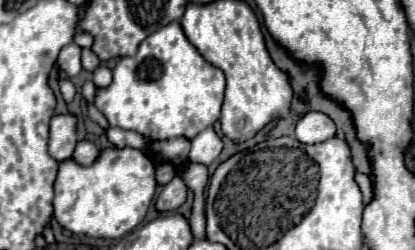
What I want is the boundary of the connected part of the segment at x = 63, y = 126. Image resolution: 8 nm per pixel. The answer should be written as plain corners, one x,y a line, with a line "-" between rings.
54,115
50,121
50,155
56,161
72,157
72,151
78,141
78,117
76,115

